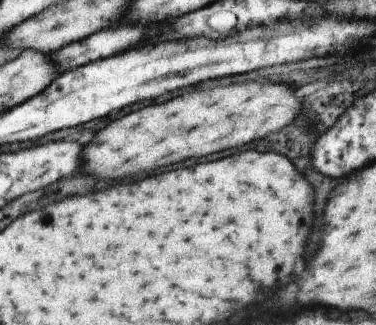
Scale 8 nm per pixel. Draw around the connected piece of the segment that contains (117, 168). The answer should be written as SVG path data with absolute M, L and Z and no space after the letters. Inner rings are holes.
M244 82L204 92L186 92L170 102L122 116L100 130L82 150L84 170L88 170L88 176L104 180L138 178L188 158L200 158L200 154L224 152L260 140L290 124L298 112L300 100L284 84Z

